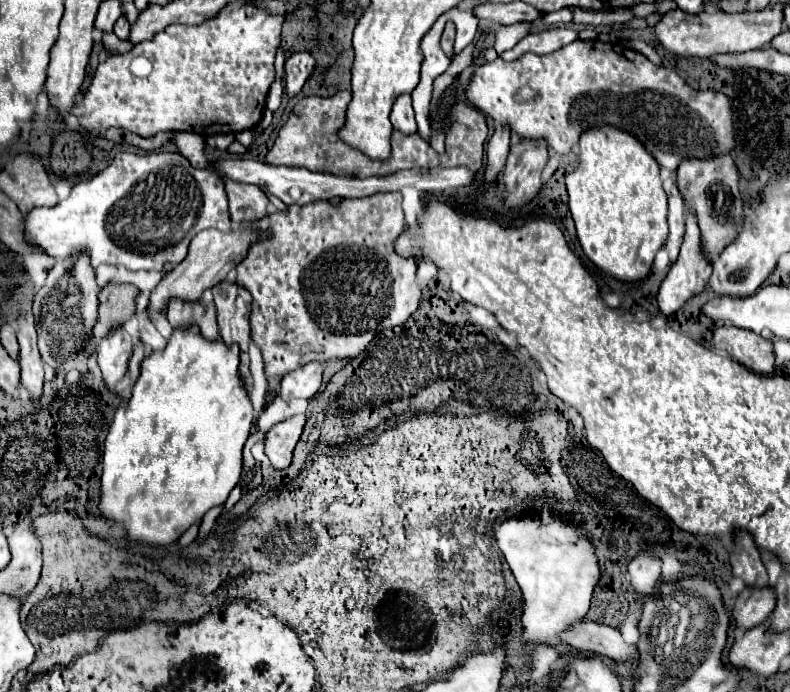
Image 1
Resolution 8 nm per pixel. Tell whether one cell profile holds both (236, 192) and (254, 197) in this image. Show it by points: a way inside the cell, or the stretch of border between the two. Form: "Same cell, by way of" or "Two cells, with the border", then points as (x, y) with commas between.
Same cell, by way of (245, 196)

